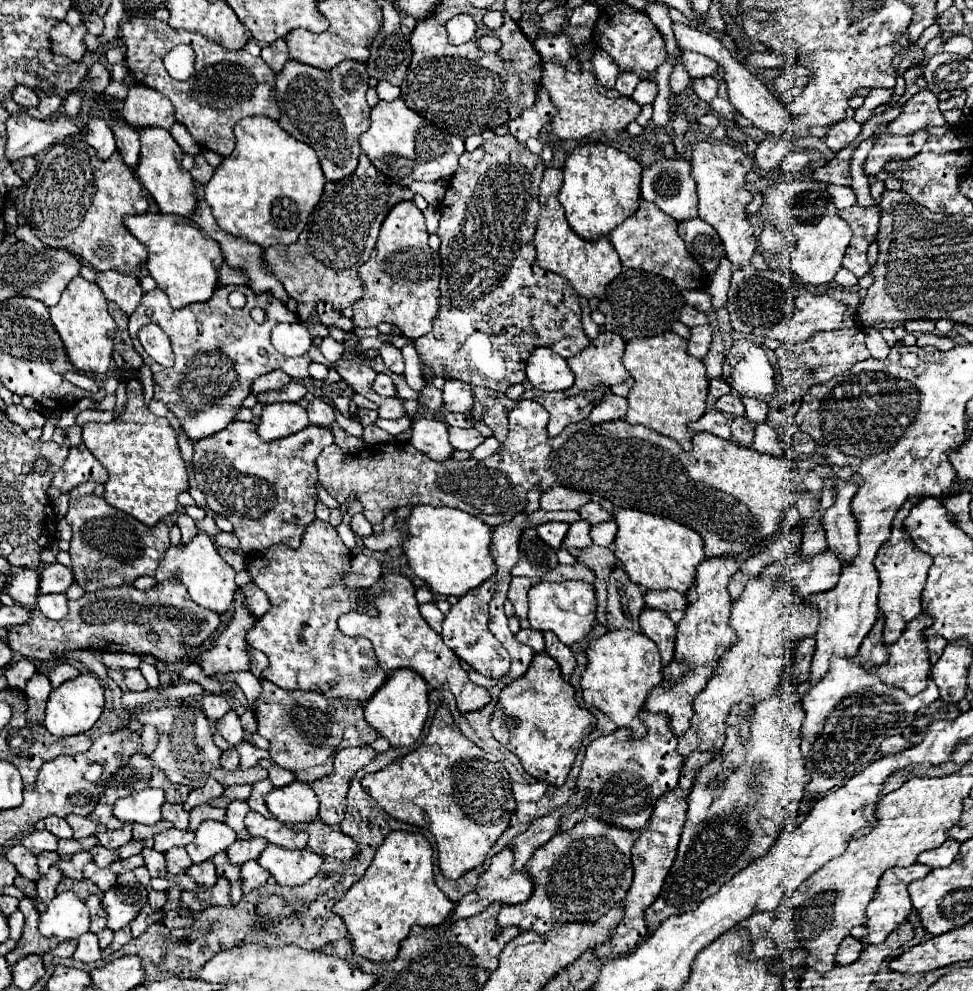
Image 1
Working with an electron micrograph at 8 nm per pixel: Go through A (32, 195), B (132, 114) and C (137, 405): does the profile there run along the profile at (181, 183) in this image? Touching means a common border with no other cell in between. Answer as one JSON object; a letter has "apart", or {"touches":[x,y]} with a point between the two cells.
{"A":{"touches":[139,180]},"B":{"touches":[154,126]},"C":"apart"}

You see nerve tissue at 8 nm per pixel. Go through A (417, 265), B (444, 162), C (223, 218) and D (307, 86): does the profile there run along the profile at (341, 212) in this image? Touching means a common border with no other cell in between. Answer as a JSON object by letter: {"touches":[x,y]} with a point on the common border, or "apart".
{"A":{"touches":[372,250]},"B":{"touches":[382,172]},"C":{"touches":[305,225]},"D":{"touches":[347,175]}}

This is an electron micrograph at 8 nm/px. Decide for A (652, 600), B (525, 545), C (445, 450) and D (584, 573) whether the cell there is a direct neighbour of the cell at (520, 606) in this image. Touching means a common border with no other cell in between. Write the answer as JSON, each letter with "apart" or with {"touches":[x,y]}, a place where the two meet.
{"A":"apart","B":{"touches":[524,577]},"C":"apart","D":"apart"}

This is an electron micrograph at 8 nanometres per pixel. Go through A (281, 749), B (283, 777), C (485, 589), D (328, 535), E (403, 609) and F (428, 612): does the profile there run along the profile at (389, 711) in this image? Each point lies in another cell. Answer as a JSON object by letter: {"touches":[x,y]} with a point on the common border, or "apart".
{"A":{"touches":[368,722]},"B":"apart","C":"apart","D":{"touches":[377,689]},"E":{"touches":[414,671]},"F":"apart"}

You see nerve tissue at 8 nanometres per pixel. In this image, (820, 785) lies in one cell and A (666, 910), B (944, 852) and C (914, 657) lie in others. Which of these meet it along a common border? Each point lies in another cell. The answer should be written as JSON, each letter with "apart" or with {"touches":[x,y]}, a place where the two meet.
{"A":{"touches":[806,769]},"B":"apart","C":{"touches":[889,685]}}

